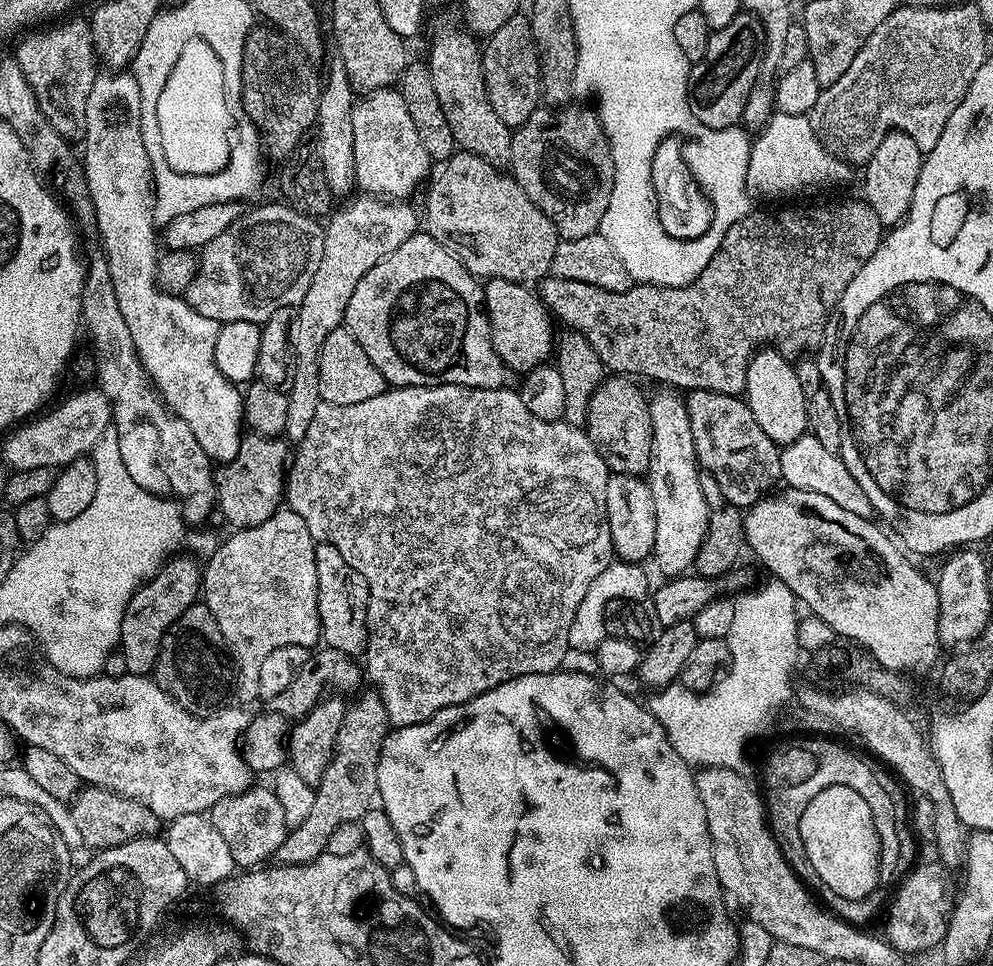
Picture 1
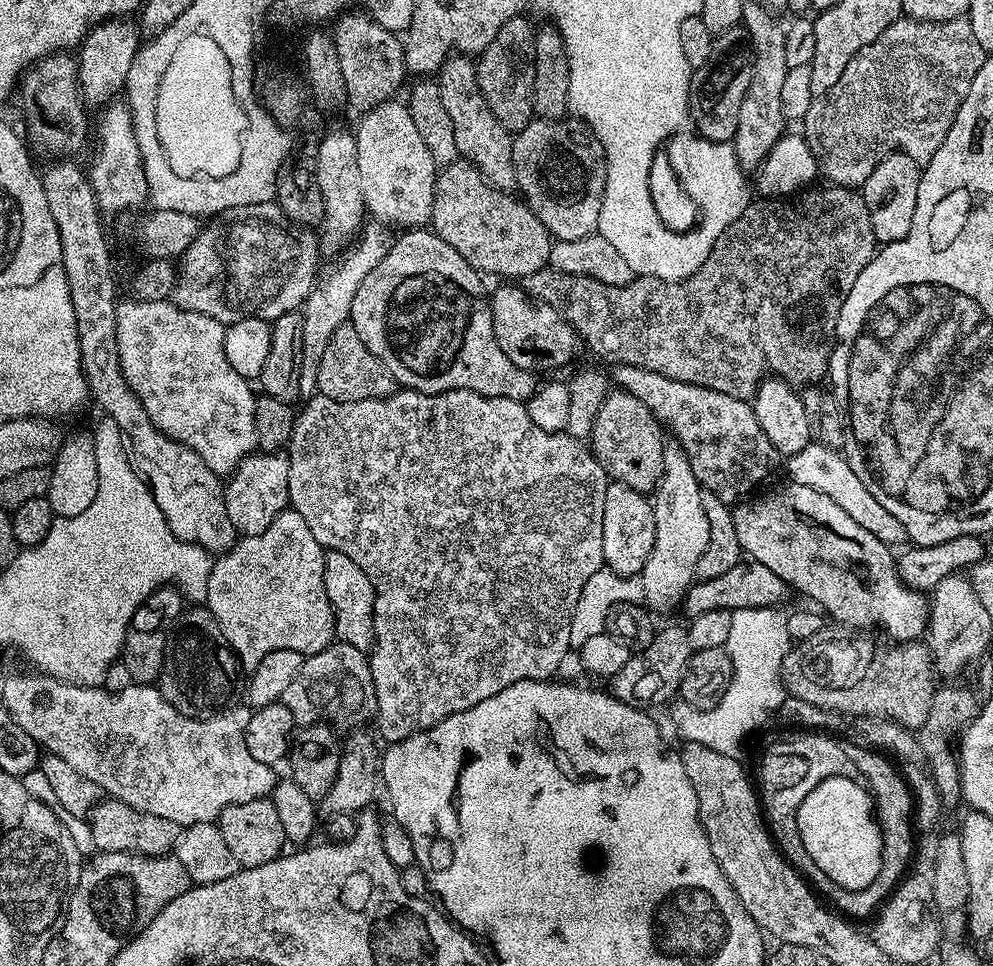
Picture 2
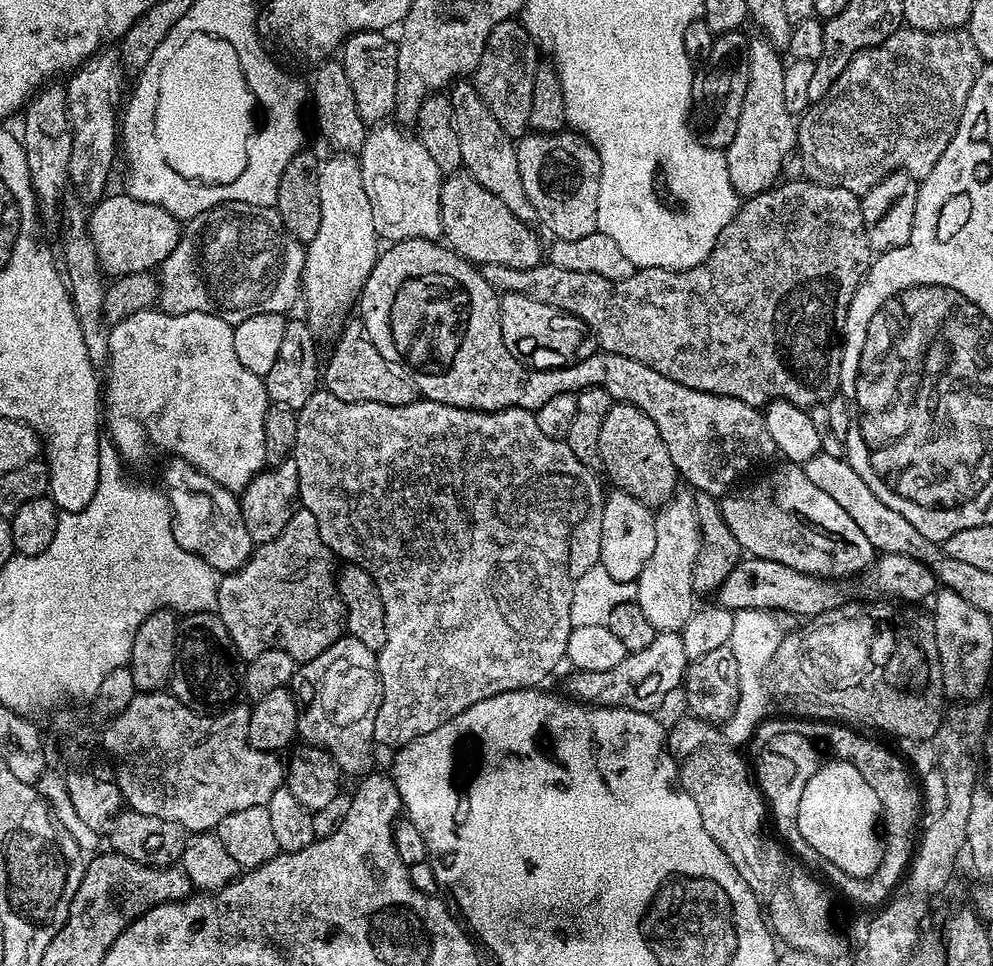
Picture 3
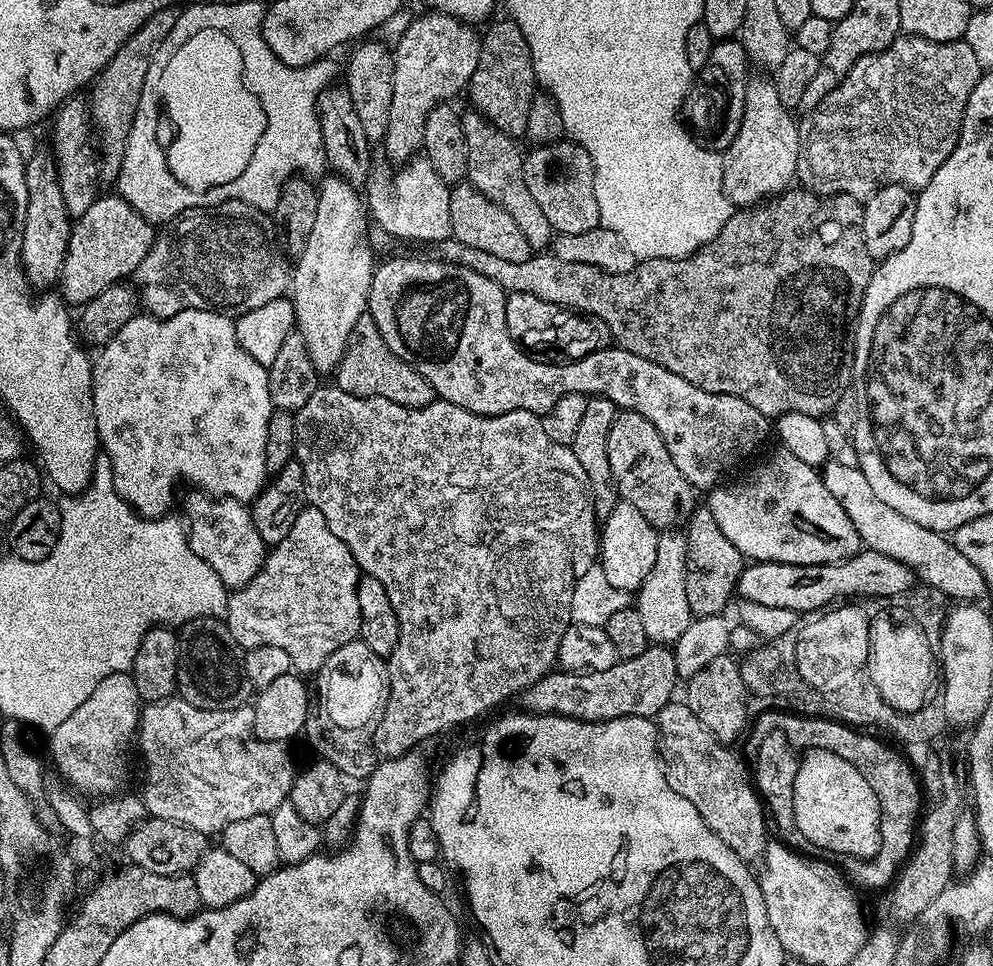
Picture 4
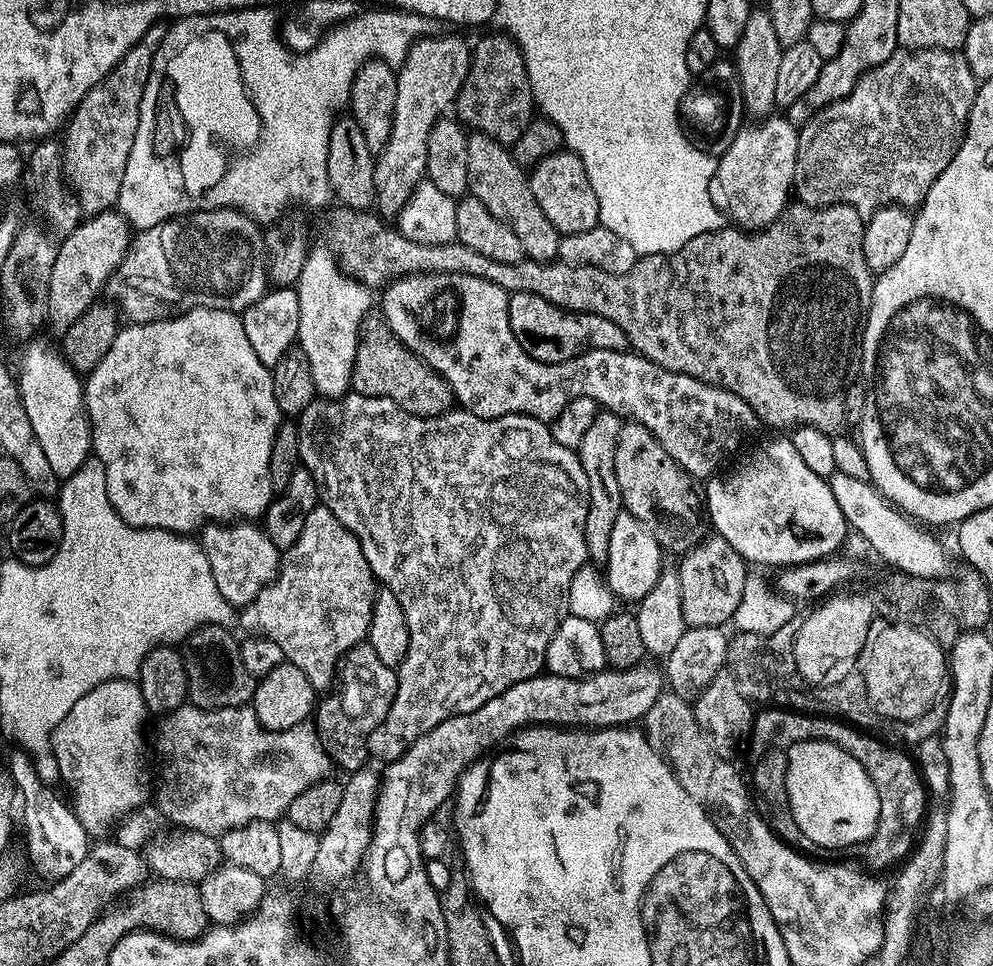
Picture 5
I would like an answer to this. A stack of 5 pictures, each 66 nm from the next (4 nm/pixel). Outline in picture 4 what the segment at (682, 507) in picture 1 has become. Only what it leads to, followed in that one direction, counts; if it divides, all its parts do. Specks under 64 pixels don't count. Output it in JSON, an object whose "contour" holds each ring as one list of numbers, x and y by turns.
{"contour":[[664,530,658,535,658,555,654,567,635,593,634,607,642,618,649,641,656,646,672,646,690,626,693,614,686,599,686,562,688,561,688,537,680,530]]}

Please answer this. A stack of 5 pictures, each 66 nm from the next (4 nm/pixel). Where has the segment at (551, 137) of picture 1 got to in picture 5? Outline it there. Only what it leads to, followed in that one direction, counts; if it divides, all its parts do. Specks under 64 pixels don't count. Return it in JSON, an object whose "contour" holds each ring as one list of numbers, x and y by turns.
{"contour":[[571,150,550,154,550,158,542,158,542,162,531,169,534,198,538,198,538,206,542,206,546,218,550,218,562,234,578,234,600,224,598,194,594,186,590,186,590,178,586,178,587,169,580,155]]}

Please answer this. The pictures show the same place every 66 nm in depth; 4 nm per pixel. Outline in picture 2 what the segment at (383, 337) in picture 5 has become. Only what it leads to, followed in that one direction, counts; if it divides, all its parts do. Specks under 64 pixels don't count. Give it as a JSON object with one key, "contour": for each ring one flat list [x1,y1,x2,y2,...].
{"contour":[[352,323,338,326,326,351,322,354,322,362,318,362,316,375,316,392,326,398,334,398,338,402,358,402,359,400,384,400,397,391,396,379,386,370,386,366,370,350,366,350,366,342,358,338,358,330]]}

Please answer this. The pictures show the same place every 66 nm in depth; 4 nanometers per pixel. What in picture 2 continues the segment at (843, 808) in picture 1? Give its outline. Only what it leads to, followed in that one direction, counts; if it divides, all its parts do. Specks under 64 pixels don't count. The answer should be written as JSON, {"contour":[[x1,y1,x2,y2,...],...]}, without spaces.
{"contour":[[832,776,818,782,798,806,797,826,814,866,818,866,826,878,855,892,872,887,882,866,884,833,874,811,873,797,859,779]]}

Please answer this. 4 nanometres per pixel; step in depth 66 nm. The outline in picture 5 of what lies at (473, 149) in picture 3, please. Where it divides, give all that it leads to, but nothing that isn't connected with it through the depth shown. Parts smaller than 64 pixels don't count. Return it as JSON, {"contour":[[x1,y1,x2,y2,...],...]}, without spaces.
{"contour":[[472,132,466,146,466,178,470,195,478,198,478,202,482,202,494,218,506,221,510,230,518,234,518,242,522,242,527,259,552,262,559,257,562,233,556,229,554,222,550,222,550,218,546,218,542,206,538,206,529,173,517,164,509,145,499,144,481,132]]}

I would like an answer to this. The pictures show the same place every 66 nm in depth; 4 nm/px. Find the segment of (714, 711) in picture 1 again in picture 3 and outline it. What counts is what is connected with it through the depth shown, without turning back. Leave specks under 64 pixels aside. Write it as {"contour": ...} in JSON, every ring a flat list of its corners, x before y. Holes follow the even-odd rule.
{"contour":[[741,610,736,613,734,618,734,630,730,633,727,647,732,649,735,660,738,662,738,700,730,718,722,725,722,735,729,744,741,746,756,732,756,727,765,723,766,717,770,712,769,689,766,687,765,676,768,664,774,658,775,650,781,642,781,633,774,632,748,632,747,611],[765,715,765,716,764,716]]}

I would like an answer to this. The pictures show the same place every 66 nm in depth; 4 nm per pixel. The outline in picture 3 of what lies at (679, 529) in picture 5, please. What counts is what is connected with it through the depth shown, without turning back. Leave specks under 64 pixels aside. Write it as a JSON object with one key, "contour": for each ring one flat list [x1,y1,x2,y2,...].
{"contour":[[613,403,610,414,602,418,598,454,605,472,603,475,608,475,619,491,638,498,638,502,650,509,659,509,678,491,678,473,670,458,670,450,666,450,666,442,662,442,658,426,654,426,654,422,650,422,650,418,646,418,638,406]]}

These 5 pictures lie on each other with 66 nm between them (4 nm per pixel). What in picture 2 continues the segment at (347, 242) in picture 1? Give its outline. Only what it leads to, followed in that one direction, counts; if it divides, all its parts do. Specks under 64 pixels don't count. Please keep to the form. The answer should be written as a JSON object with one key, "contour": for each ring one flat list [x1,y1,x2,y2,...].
{"contour":[[379,222,365,223,358,233,358,239,343,253,345,256,337,264,330,265,328,269,325,267,319,273,316,283,312,285,312,292,302,305,304,317,300,363,301,397,308,398,316,392,318,362,322,362,322,354,326,351,326,345,330,343,330,337,334,335,334,330,338,330,338,326,349,323,354,294,358,294,358,286,362,286,362,278,366,278,366,274,370,274,370,270,374,270,374,266,378,266,382,258,386,258,393,239,394,232,389,225]]}

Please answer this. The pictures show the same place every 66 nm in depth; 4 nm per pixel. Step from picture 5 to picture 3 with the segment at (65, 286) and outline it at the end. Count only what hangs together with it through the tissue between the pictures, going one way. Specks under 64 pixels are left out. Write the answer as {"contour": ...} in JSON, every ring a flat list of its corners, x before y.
{"contour":[[121,194,121,196,105,195,91,205,88,212,88,233,94,242,96,257,101,269,112,278,125,276,131,272,152,272,157,269,161,261,170,255,174,246,180,241,181,231,182,224,177,217,153,204,138,202,127,194]]}

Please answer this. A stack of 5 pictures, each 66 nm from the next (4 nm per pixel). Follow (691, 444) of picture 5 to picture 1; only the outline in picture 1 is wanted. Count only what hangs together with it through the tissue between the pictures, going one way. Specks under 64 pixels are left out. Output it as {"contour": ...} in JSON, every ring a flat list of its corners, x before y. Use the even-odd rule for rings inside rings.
{"contour":[[418,230,394,254,382,258,354,286,350,302,346,302,343,327,358,338,358,346,366,350,366,358,378,366,382,378,397,388,406,386,438,386,461,384,471,388,507,388,514,373,498,358,484,311,484,290,481,281,442,242,423,230],[688,392,686,403,697,464,718,482,726,502,741,510,753,508,781,483,780,448,758,426,750,406,740,396]]}

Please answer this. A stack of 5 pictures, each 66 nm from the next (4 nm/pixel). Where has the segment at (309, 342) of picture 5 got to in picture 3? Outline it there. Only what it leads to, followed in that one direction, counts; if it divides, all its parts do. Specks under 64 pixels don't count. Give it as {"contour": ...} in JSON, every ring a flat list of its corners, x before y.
{"contour":[[332,154,328,161,319,165,317,174,318,195,321,203,321,221,318,232,306,244,304,253,304,269,300,279,302,289,302,305,308,313,306,319,313,333,335,333,349,319,354,305,360,299,360,292,364,288,370,270,376,264,378,255,378,237,374,230,374,210,370,210,370,198,366,198,366,186,362,186,360,161,352,154]]}

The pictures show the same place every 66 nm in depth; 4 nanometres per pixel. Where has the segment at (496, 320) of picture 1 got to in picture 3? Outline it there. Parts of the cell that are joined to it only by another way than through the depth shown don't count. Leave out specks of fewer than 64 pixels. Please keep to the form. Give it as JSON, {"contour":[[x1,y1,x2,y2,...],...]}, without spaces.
{"contour":[[506,292,500,296,500,321,506,350,510,350,510,354,514,354,514,358,528,368,564,368,578,360,585,360,598,350,596,338,582,318,546,302,538,302,526,294]]}

